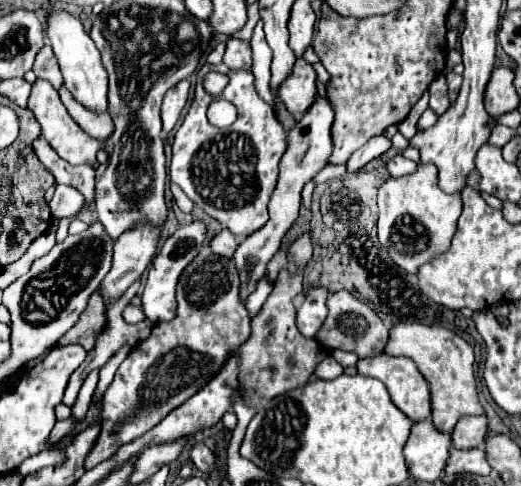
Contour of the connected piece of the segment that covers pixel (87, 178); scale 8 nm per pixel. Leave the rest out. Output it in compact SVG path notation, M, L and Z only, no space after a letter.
M43 138L33 142L33 150L37 154L37 158L45 164L45 168L55 176L57 184L67 184L77 188L87 204L91 206L91 210L95 210L95 170L87 164L83 166L71 166L67 162L63 162L55 150L51 150L51 146L47 146L47 142L43 142Z

